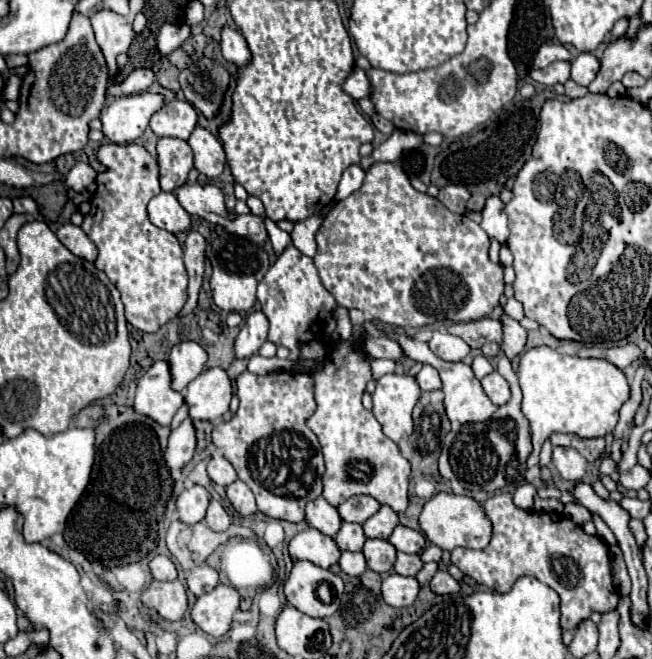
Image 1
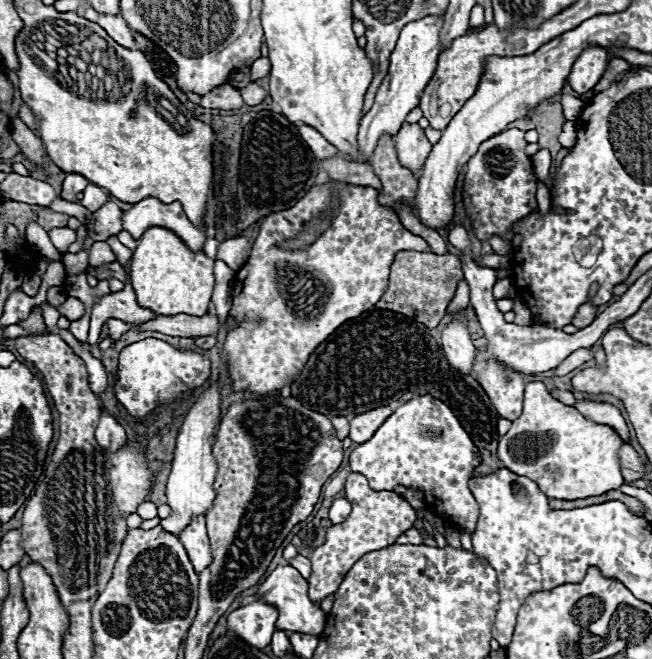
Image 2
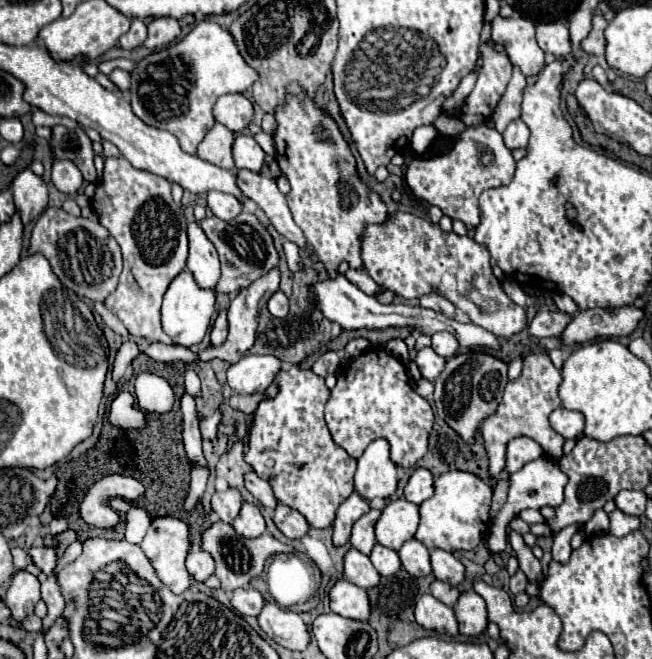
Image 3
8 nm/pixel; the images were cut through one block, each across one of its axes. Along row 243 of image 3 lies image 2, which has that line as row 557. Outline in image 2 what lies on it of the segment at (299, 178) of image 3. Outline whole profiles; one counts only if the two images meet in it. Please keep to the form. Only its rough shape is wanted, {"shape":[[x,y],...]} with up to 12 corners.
{"shape":[[346,478],[346,522],[312,550],[308,596],[334,594],[360,556],[394,544],[416,522],[396,492]]}

